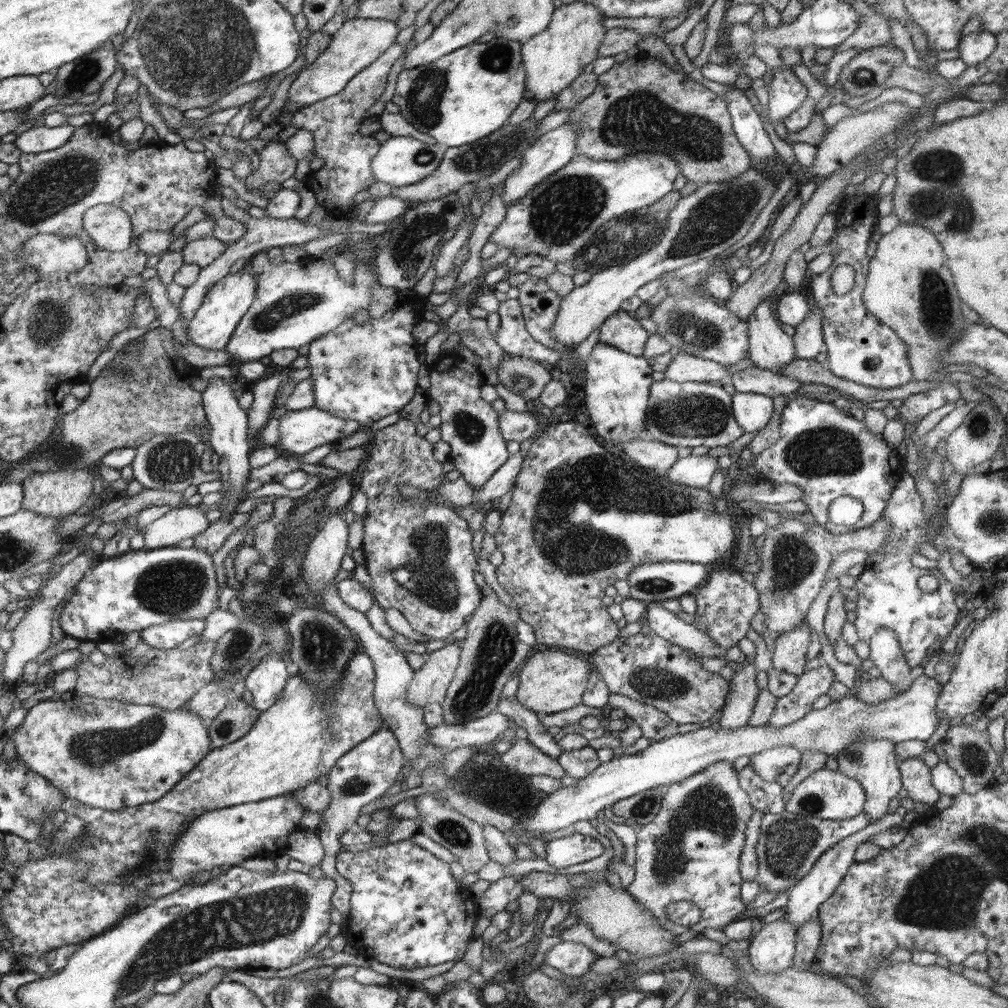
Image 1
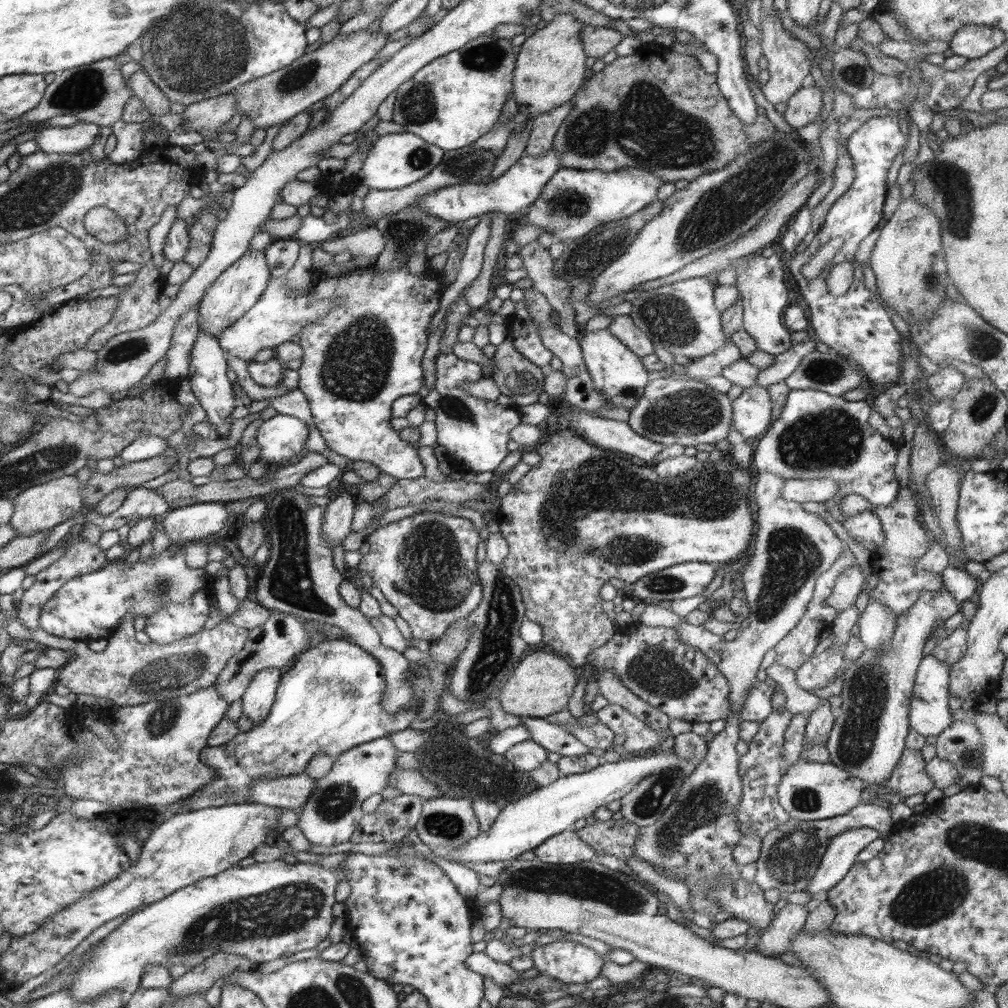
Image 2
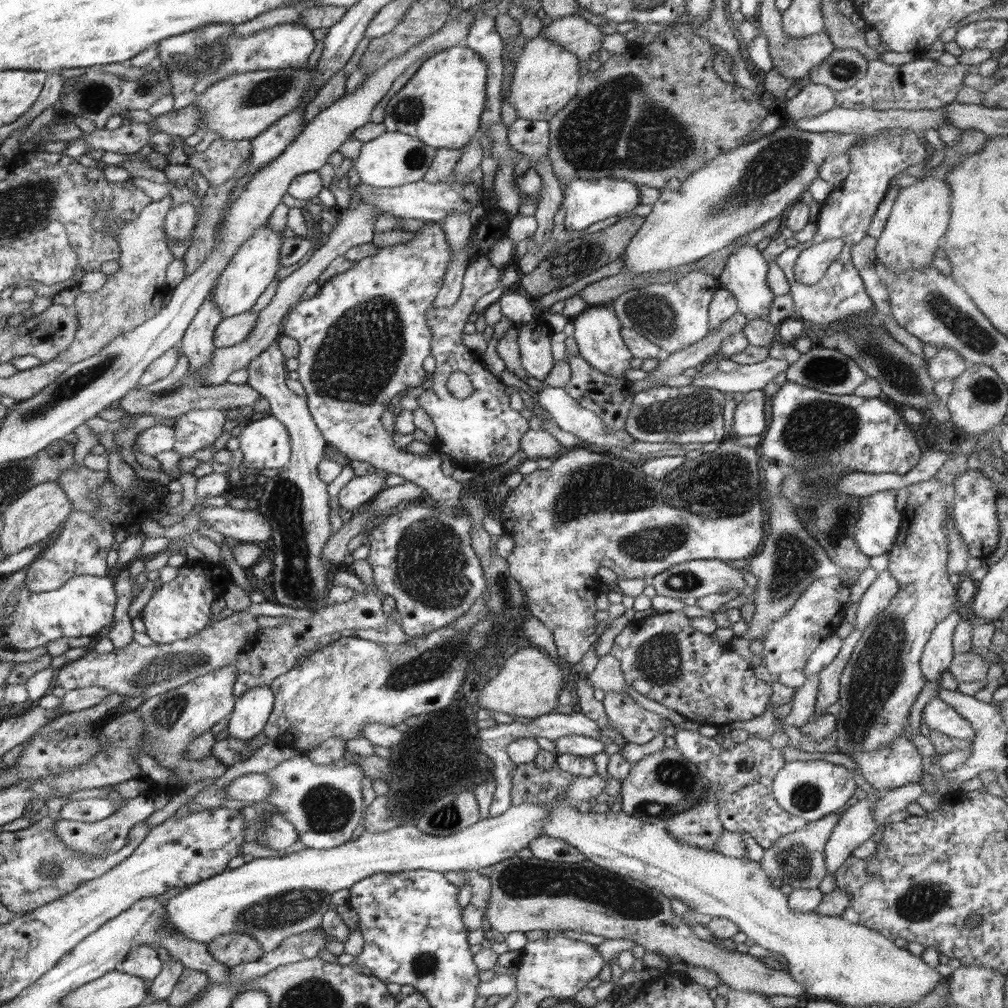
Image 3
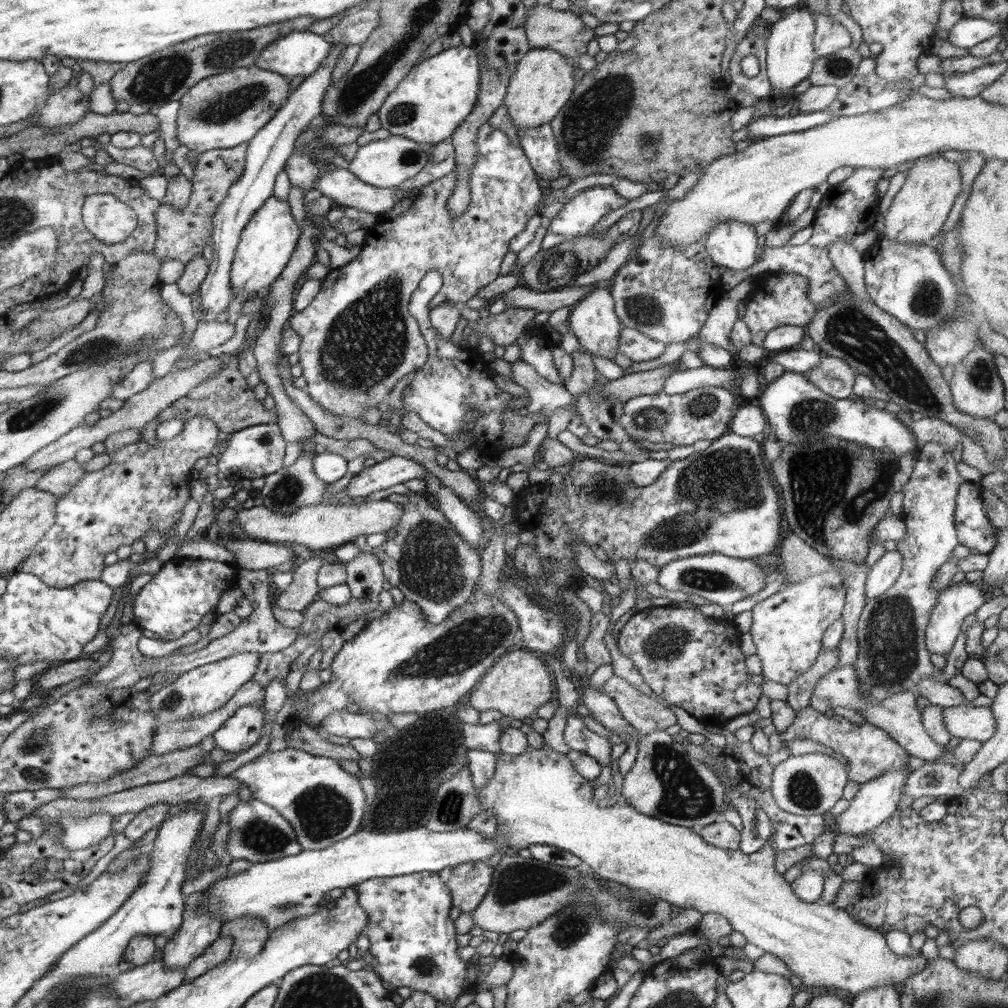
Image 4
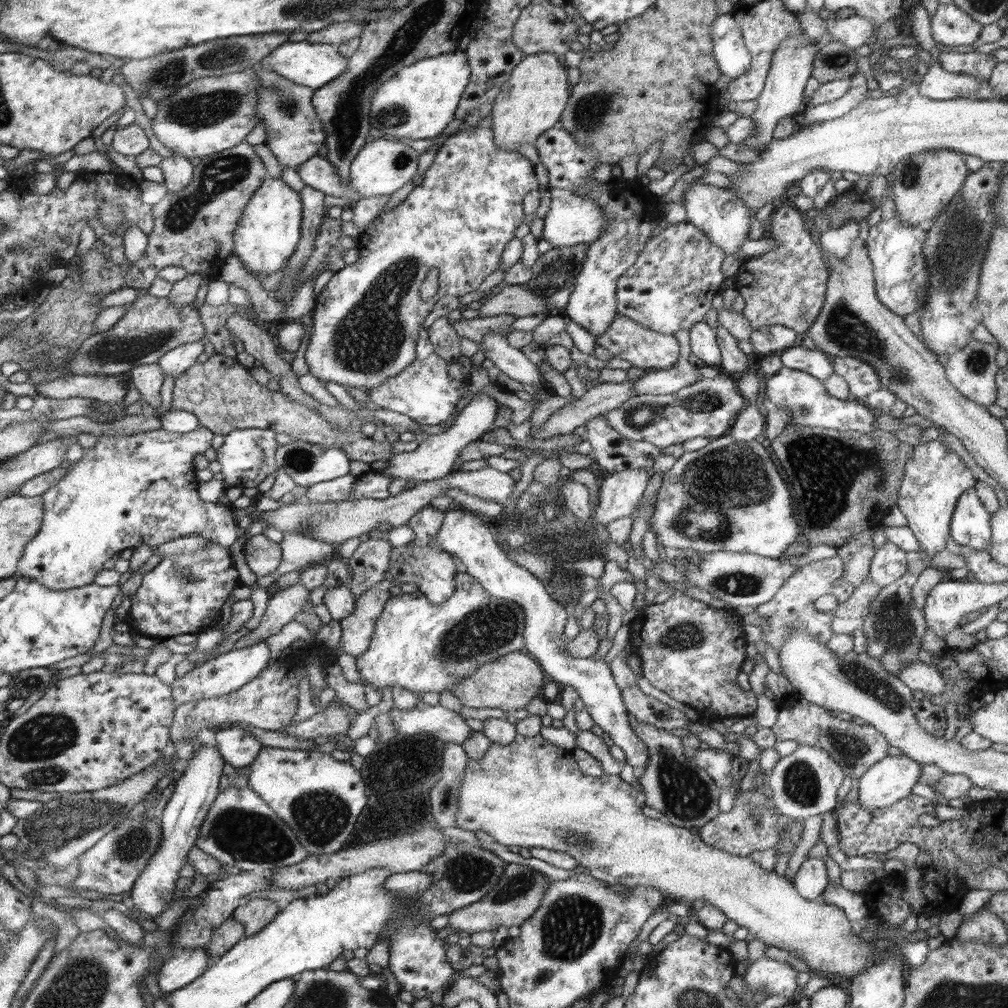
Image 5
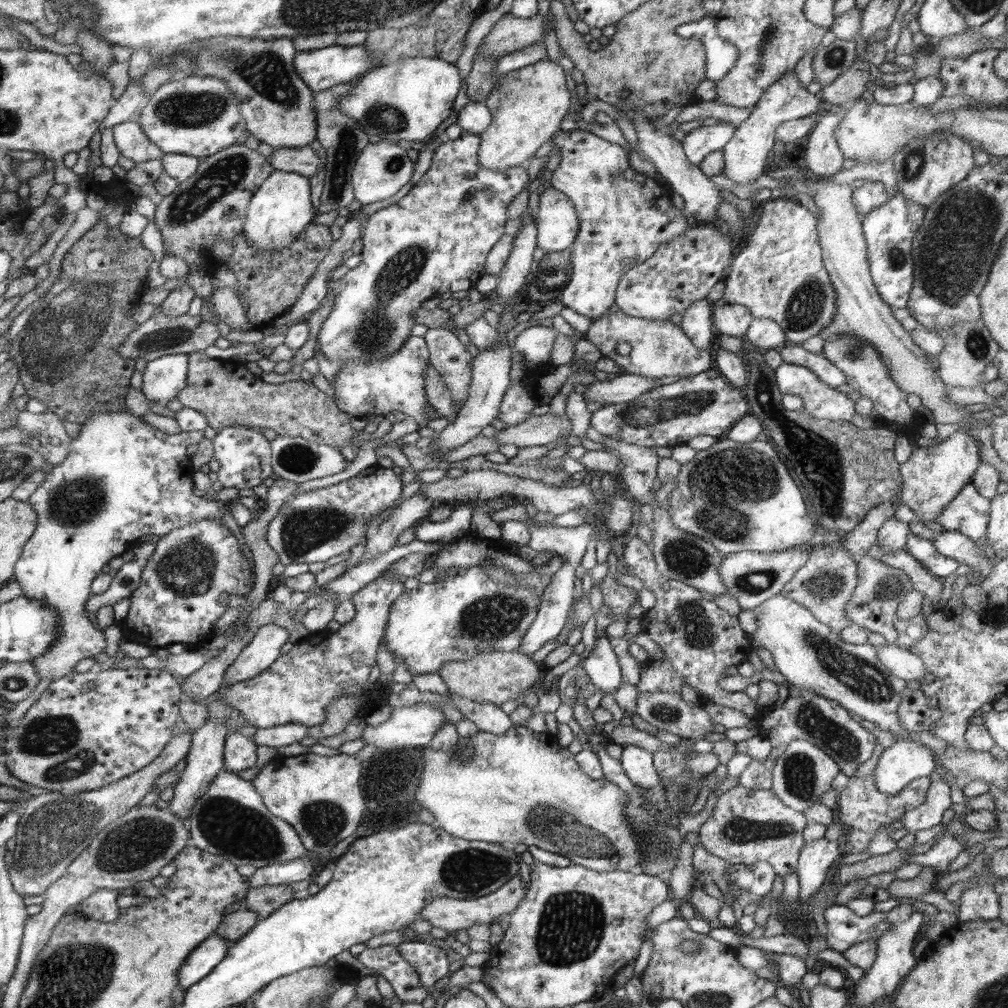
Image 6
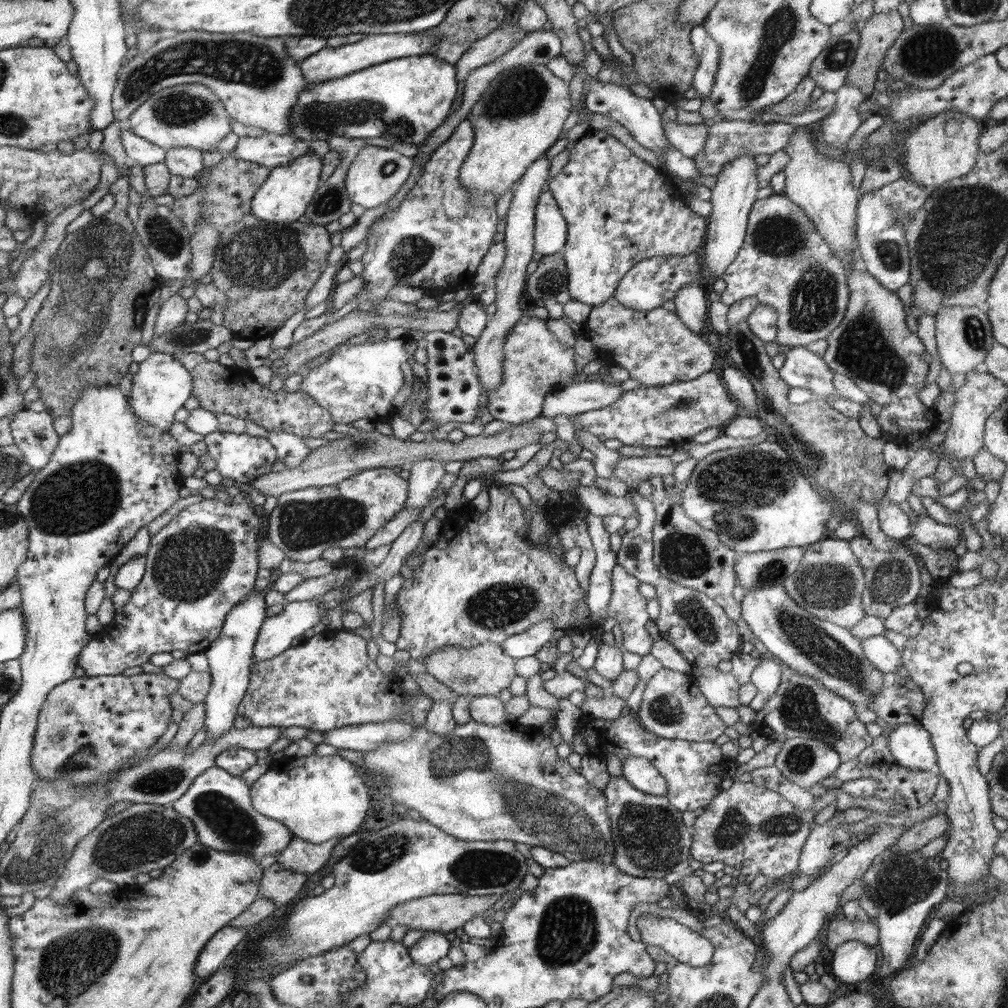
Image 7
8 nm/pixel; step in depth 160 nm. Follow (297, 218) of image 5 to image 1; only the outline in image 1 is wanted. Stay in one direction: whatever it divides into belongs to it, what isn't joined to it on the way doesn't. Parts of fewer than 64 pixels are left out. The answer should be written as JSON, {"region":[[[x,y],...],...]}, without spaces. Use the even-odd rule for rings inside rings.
{"region":[[[250,266],[237,274],[228,274],[218,281],[204,297],[200,308],[187,326],[187,338],[190,344],[196,344],[204,350],[224,350],[227,348],[241,318],[248,312],[250,305],[257,297],[258,281],[256,275],[250,271]]]}

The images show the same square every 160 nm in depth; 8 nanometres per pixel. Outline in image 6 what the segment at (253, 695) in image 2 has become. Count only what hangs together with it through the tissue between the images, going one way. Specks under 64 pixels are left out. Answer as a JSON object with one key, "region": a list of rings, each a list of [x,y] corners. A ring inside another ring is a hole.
{"region":[[[234,730],[225,736],[225,770],[245,771],[256,764],[256,743],[247,735]]]}

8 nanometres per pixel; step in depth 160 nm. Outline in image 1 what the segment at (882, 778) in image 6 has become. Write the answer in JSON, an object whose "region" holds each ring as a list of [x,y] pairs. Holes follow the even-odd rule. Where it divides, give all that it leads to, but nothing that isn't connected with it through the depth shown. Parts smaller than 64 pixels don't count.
{"region":[[[895,811],[889,812],[887,816],[877,820],[876,822],[868,823],[866,828],[859,830],[856,834],[843,838],[837,842],[830,850],[827,850],[818,860],[815,865],[788,891],[788,904],[784,906],[785,915],[783,918],[790,924],[802,926],[805,922],[818,916],[819,907],[826,902],[832,894],[834,894],[839,882],[846,876],[847,870],[851,864],[855,863],[855,852],[858,846],[865,843],[870,836],[888,830],[892,826],[899,826],[902,823],[903,816]]]}

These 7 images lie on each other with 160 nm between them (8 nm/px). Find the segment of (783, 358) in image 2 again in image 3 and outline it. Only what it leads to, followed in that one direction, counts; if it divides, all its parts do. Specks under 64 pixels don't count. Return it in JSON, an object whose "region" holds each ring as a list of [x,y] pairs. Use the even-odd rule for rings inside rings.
{"region":[[[768,357],[762,362],[749,365],[739,365],[730,372],[713,373],[694,378],[690,385],[715,388],[723,393],[750,392],[763,390],[763,388],[780,372],[789,372],[791,366],[788,361]]]}

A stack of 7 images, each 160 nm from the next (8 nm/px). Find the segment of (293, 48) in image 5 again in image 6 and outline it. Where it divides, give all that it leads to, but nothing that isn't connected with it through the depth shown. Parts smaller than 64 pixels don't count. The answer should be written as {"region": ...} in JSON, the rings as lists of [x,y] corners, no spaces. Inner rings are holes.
{"region":[[[334,44],[318,50],[297,51],[293,65],[298,76],[303,78],[316,93],[319,93],[333,86],[350,82],[359,74],[366,74],[366,70],[373,65],[373,58],[363,44],[358,46],[338,46]]]}

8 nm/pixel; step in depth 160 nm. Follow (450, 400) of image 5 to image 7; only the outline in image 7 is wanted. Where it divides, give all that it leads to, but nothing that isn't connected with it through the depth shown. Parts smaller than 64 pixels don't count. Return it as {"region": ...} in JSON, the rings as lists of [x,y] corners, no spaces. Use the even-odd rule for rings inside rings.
{"region":[[[410,336],[385,338],[376,344],[348,345],[344,342],[326,363],[303,372],[299,389],[326,409],[334,424],[349,424],[360,418],[374,421],[376,412],[382,419],[392,408],[392,398],[404,386],[404,372],[400,366],[412,358],[420,343]]]}

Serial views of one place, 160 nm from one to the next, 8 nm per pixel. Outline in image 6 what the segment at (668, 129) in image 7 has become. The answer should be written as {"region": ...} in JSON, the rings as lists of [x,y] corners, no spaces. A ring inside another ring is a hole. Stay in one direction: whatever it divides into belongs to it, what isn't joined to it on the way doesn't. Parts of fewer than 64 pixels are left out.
{"region":[[[718,123],[711,126],[702,125],[686,132],[682,146],[688,161],[699,166],[710,152],[724,149],[734,136],[736,128],[733,123]]]}

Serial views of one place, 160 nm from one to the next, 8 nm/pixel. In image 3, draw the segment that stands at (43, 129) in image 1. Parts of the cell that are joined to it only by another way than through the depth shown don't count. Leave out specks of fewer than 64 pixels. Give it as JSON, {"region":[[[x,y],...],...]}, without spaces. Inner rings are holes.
{"region":[[[125,122],[115,130],[96,129],[94,132],[84,132],[78,140],[68,142],[63,152],[72,159],[80,159],[81,156],[97,150],[114,152],[118,154],[135,154],[148,145],[150,134],[149,126],[142,122]]]}

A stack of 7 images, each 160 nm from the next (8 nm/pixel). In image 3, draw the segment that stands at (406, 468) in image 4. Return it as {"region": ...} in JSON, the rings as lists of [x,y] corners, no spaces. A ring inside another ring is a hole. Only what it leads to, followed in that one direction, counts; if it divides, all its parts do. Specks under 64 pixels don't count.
{"region":[[[384,472],[354,476],[339,492],[339,506],[344,510],[357,511],[360,506],[371,501],[382,489],[386,488]]]}

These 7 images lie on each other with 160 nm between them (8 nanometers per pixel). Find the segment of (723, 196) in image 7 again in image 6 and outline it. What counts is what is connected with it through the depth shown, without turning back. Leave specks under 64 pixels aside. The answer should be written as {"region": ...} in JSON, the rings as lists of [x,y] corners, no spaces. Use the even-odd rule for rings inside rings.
{"region":[[[795,71],[783,74],[776,82],[773,82],[764,94],[751,107],[750,116],[737,126],[734,136],[726,146],[724,153],[724,174],[734,184],[747,186],[757,180],[765,180],[764,170],[769,165],[768,154],[775,146],[774,133],[783,122],[804,118],[822,110],[827,103],[812,94],[802,86]]]}

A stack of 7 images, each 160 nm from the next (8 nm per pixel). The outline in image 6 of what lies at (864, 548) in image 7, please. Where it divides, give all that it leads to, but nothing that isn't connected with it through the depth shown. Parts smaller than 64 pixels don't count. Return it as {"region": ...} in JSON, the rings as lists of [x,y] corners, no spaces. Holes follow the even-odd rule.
{"region":[[[868,553],[858,557],[856,561],[858,582],[847,602],[846,615],[853,624],[868,629],[872,633],[881,634],[886,638],[886,642],[894,645],[898,640],[898,632],[894,629],[898,603],[904,594],[914,586],[903,570],[888,566],[882,561],[872,558]]]}

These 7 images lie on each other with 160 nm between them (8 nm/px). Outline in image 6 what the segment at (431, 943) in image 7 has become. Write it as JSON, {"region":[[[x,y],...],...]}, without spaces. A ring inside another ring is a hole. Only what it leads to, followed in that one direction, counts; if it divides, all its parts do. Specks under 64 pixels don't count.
{"region":[[[406,940],[397,949],[402,958],[417,970],[421,983],[427,988],[449,975],[449,958],[440,947],[427,945],[422,941]]]}

